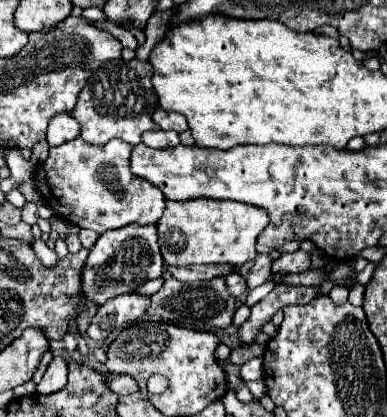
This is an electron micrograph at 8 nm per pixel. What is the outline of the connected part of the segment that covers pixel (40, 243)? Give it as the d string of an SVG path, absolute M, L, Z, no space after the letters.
M35 239L35 241L33 241L33 249L35 249L37 257L41 259L41 263L43 263L45 267L55 267L55 265L59 263L59 257L57 257L55 249L49 249L43 239Z

